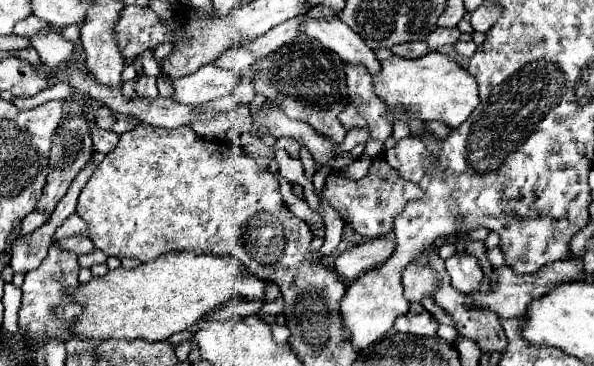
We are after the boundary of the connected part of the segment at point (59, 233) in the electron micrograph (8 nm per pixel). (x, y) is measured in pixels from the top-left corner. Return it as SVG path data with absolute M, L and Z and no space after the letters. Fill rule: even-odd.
M74 213L74 215L70 215L70 217L54 231L52 239L58 241L58 239L62 239L62 237L70 237L70 235L76 235L76 233L80 233L80 231L82 231L82 233L88 233L88 223Z

